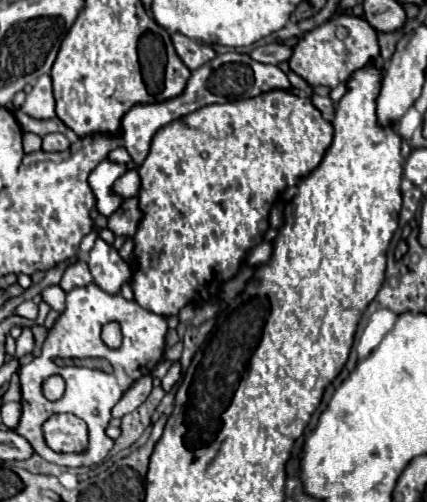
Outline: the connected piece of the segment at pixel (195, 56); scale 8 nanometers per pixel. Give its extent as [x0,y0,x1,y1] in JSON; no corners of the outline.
[172,33,216,71]

